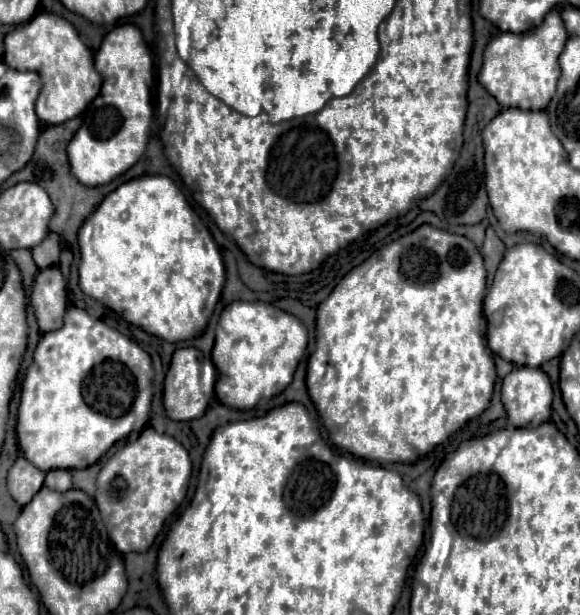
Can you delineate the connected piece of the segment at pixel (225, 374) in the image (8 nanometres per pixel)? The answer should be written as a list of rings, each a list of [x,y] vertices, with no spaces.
[[[232,301],[220,315],[212,361],[220,371],[216,397],[232,409],[252,409],[260,399],[282,393],[308,345],[304,323],[286,311],[262,301]]]

